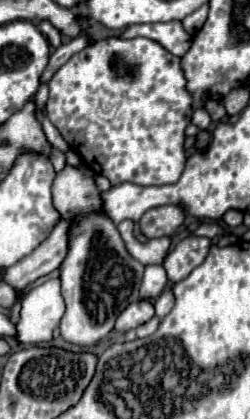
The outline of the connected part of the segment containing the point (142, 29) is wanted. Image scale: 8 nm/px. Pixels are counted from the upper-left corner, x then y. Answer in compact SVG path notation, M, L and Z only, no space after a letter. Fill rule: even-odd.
M160 22L160 24L138 24L128 26L122 34L122 38L134 38L144 36L150 40L156 40L162 44L170 54L182 58L192 44L192 36L182 28L182 22Z

